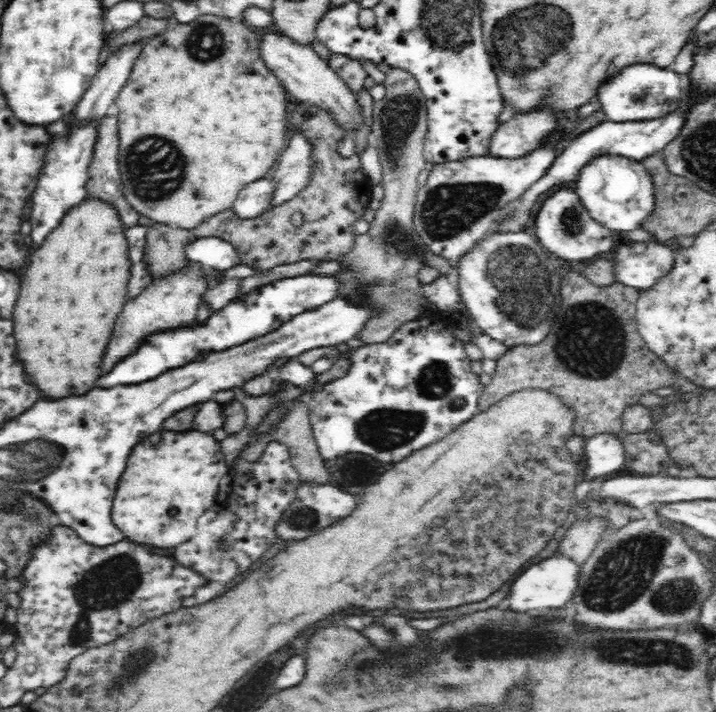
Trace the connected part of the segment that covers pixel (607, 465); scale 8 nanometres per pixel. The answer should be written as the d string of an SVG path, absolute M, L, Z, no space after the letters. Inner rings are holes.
M598 434L587 438L585 449L586 469L584 481L575 486L575 501L583 503L593 491L594 480L598 476L608 476L625 468L625 449L621 436L614 434Z

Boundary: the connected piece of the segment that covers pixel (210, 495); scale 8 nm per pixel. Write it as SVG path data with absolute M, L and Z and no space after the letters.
M193 429L190 432L164 430L138 442L130 452L128 466L118 484L118 492L112 508L114 524L126 534L126 538L154 548L170 549L190 540L196 530L198 518L214 504L219 487L229 472L220 447L220 442L211 434Z

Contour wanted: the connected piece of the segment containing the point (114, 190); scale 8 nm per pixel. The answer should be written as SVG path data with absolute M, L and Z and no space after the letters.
M114 110L103 115L98 120L96 126L96 139L94 154L89 166L89 179L87 182L87 193L94 195L95 199L105 199L106 202L113 203L117 207L118 214L121 215L121 222L128 227L139 226L140 213L129 203L123 193L121 174L119 171L119 143L118 117Z

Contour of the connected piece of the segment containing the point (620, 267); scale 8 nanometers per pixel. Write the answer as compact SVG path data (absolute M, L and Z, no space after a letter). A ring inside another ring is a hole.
M642 241L617 248L614 261L616 282L642 291L656 285L674 268L676 254L663 242Z

